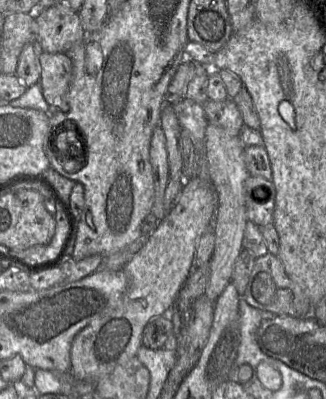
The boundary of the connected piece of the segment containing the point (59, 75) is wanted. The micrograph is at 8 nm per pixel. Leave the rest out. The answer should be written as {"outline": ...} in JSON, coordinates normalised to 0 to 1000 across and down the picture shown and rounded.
{"outline":[[[120,133],[120,211],[138,253],[163,273],[206,281],[221,155],[202,133]]]}

